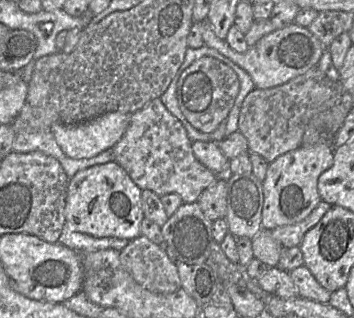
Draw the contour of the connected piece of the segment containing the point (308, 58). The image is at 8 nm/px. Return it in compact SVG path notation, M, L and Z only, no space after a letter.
M207 18L200 23L204 43L245 70L257 89L268 89L282 85L304 74L317 66L325 50L320 41L306 27L301 27L293 22L282 29L275 29L262 37L255 45L249 47L246 52L239 53L233 50L226 40L217 37Z

